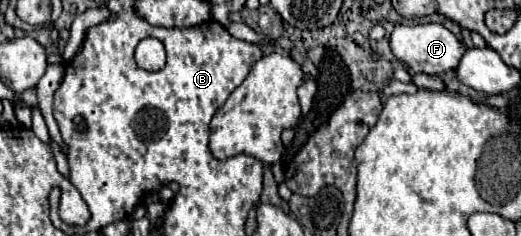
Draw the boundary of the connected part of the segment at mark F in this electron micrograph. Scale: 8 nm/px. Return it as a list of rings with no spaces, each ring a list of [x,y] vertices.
[[[419,23],[419,25],[397,25],[391,33],[391,51],[403,61],[411,73],[427,73],[439,75],[443,71],[451,71],[459,65],[459,59],[467,51],[465,45],[443,25],[439,23]]]

